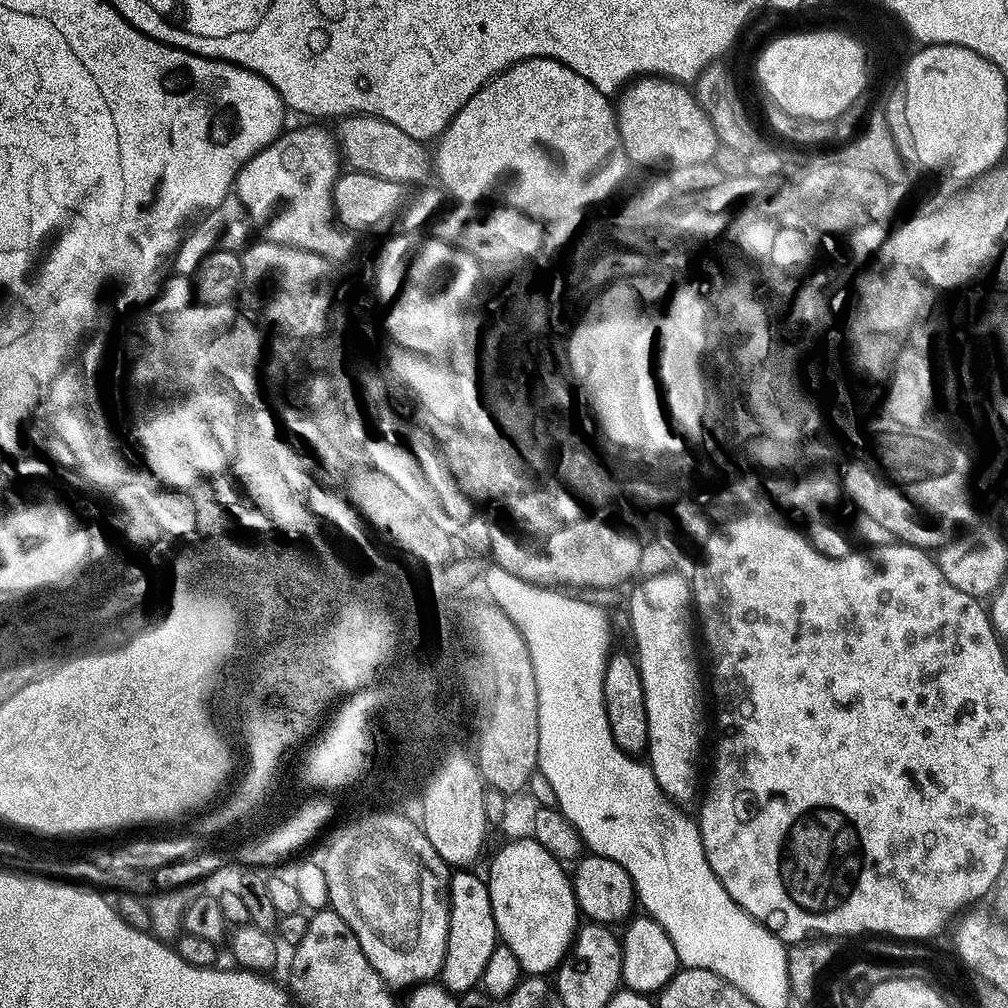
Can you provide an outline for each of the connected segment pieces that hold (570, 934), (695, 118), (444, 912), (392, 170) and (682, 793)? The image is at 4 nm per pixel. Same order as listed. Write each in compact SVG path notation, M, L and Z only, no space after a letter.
M509 839L496 852L496 857L488 864L486 883L490 894L490 906L494 914L499 939L518 958L521 969L533 976L555 973L564 956L572 946L578 927L576 895L572 889L569 873L565 865L554 859L536 840Z
M653 74L633 79L619 93L614 104L616 125L633 165L654 168L650 170L659 169L656 168L659 164L678 168L706 163L716 156L718 141L714 126L695 95L684 88L687 87L683 83Z
M436 890L432 896L428 896L428 904L424 904L424 908L428 908L428 912L421 913L422 920L428 920L428 924L421 924L420 928L428 928L428 936L424 936L424 940L420 940L414 950L402 953L402 950L391 950L380 944L376 940L376 944L372 944L372 935L369 932L360 932L360 939L364 940L363 946L360 948L366 955L366 960L370 962L370 966L374 967L375 972L390 988L398 991L410 990L419 984L431 983L435 981L442 973L445 962L446 946L449 940L449 910L448 904Z
M353 114L345 116L339 121L340 124L334 128L334 140L338 145L339 155L342 157L343 163L349 169L357 172L365 172L366 174L374 174L378 178L386 178L390 182L398 182L399 184L419 185L434 168L434 160L426 149L425 141L415 140L410 134L406 134L406 130L398 130L398 126L394 126L394 122L386 122L377 116L361 116Z
M667 570L656 576L645 576L640 580L641 584L632 592L632 597L628 600L628 620L632 623L632 640L636 643L634 655L636 664L640 668L642 678L642 694L646 694L646 726L648 727L648 747L646 749L646 763L651 768L658 786L663 790L665 796L673 801L688 800L696 792L696 759L700 756L700 727L704 724L704 716L700 713L700 676L696 673L696 652L692 649L692 628L694 632L694 601L692 589L687 575L683 576L675 570Z

